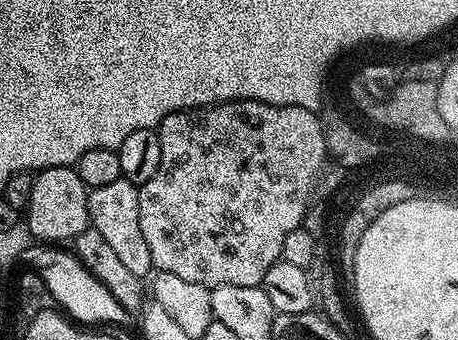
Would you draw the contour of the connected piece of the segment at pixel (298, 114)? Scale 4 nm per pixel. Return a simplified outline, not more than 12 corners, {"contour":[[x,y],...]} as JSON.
{"contour":[[304,106],[159,124],[152,266],[262,286],[323,149]]}

